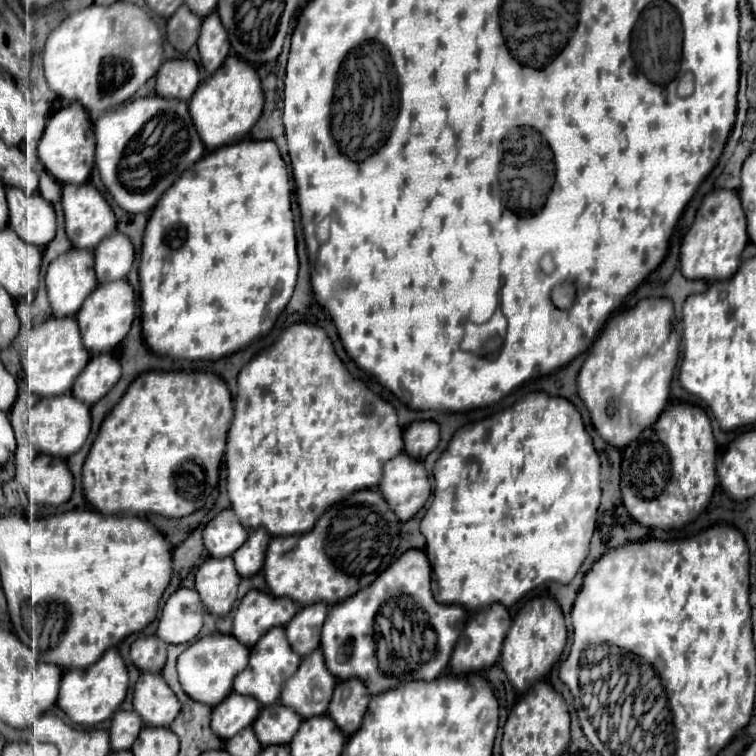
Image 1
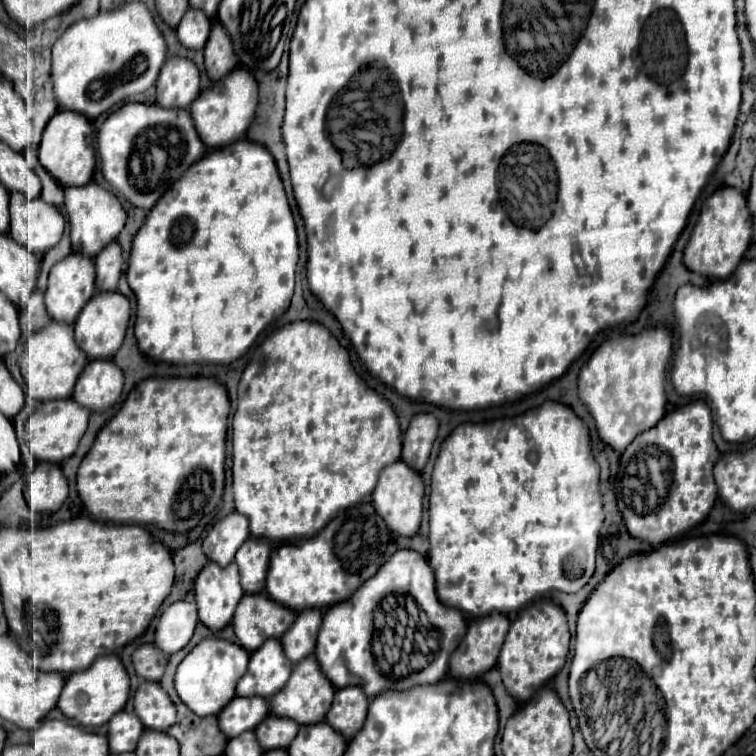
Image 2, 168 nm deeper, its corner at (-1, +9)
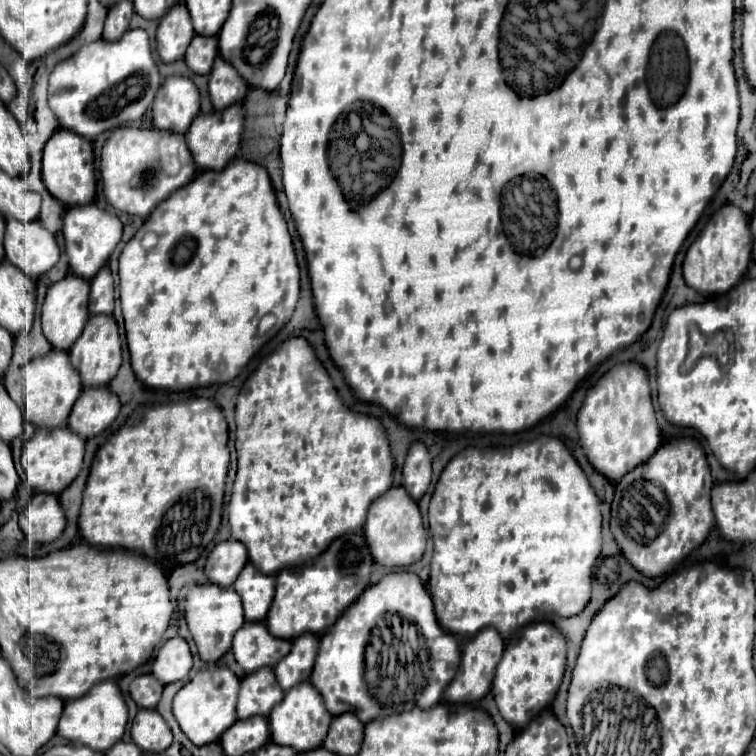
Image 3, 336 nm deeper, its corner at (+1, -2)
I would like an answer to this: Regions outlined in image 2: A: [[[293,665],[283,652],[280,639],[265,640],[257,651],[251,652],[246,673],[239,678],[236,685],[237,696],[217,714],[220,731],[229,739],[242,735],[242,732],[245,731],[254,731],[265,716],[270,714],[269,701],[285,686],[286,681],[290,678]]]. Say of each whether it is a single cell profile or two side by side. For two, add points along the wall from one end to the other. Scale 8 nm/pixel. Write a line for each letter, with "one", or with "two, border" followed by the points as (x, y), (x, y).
A: two, border (237, 696), (259, 695), (268, 701)

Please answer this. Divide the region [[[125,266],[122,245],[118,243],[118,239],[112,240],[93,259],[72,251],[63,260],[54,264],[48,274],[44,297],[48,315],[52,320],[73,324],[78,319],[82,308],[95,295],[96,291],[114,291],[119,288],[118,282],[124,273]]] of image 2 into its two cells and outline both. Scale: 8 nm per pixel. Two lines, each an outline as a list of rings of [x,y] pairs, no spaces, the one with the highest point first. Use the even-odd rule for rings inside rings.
[[[118,239],[112,240],[105,248],[102,248],[102,251],[93,258],[93,262],[97,291],[117,290],[118,282],[126,266],[122,245],[118,243]]]
[[[72,251],[63,260],[54,264],[48,274],[48,284],[44,297],[45,308],[52,320],[73,324],[78,319],[82,308],[95,295],[96,291],[93,259]]]

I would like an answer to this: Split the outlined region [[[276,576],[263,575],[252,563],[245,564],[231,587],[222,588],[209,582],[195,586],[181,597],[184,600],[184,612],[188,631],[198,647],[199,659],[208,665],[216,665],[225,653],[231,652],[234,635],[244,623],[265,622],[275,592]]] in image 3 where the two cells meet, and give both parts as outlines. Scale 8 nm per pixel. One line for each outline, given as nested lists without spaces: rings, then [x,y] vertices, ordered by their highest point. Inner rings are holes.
[[[252,563],[245,564],[233,584],[240,595],[246,622],[265,622],[275,592],[276,576],[263,575]]]
[[[209,582],[207,585],[191,588],[181,597],[182,600],[184,612],[181,611],[181,615],[198,647],[199,659],[208,665],[216,665],[225,653],[231,652],[235,633],[247,623],[240,595],[237,595],[233,586],[222,588]]]

